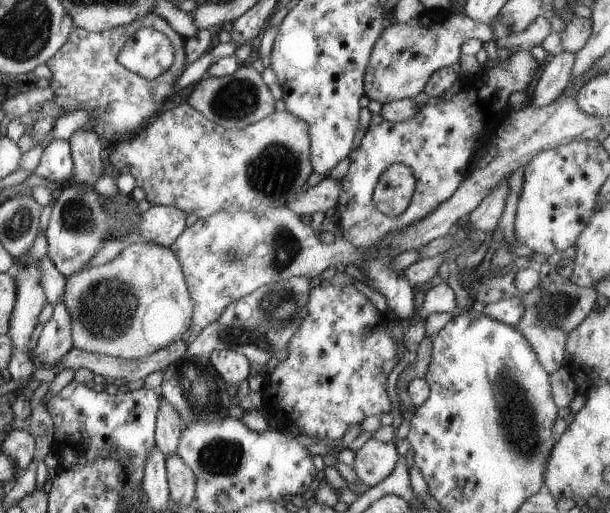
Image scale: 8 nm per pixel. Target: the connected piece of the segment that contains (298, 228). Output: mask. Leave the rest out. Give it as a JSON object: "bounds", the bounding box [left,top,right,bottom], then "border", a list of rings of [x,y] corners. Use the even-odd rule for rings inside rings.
{"bounds":[170,207,360,345],"border":[[[283,207],[266,208],[264,213],[260,214],[247,211],[214,212],[207,218],[197,219],[192,226],[186,227],[182,234],[172,242],[170,252],[179,261],[183,280],[193,303],[188,326],[192,328],[188,330],[188,334],[182,336],[186,345],[192,342],[202,328],[218,320],[228,304],[254,292],[260,286],[290,280],[290,278],[300,278],[300,276],[312,279],[329,266],[346,266],[350,262],[355,264],[360,262],[358,252],[352,248],[352,244],[346,238],[334,239],[332,244],[322,244],[318,236],[314,236],[309,225],[302,224],[300,217],[290,208]]]}

